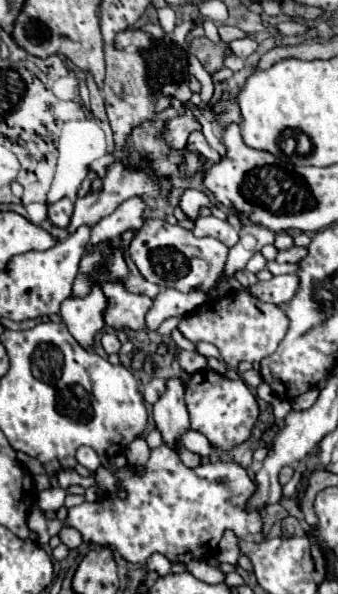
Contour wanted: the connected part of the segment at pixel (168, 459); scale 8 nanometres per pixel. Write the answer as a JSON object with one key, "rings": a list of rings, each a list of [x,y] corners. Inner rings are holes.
{"rings":[[[160,445],[150,449],[150,459],[144,465],[144,473],[130,473],[128,477],[120,479],[120,487],[124,487],[126,497],[116,497],[112,499],[98,499],[94,503],[82,503],[76,507],[68,509],[66,519],[46,519],[44,511],[40,507],[32,507],[28,513],[28,527],[38,535],[38,543],[48,549],[50,537],[58,535],[62,527],[74,527],[80,531],[84,543],[94,543],[94,545],[110,545],[116,549],[122,559],[126,559],[132,565],[146,565],[148,557],[154,553],[164,555],[172,563],[190,563],[190,561],[206,561],[208,557],[214,557],[218,551],[218,543],[224,535],[224,531],[234,531],[236,537],[248,537],[250,527],[260,527],[262,515],[252,509],[248,511],[248,501],[256,489],[254,481],[248,477],[246,469],[234,461],[218,461],[218,463],[204,463],[194,469],[188,469],[180,457],[176,455],[174,449],[168,445]]]}

